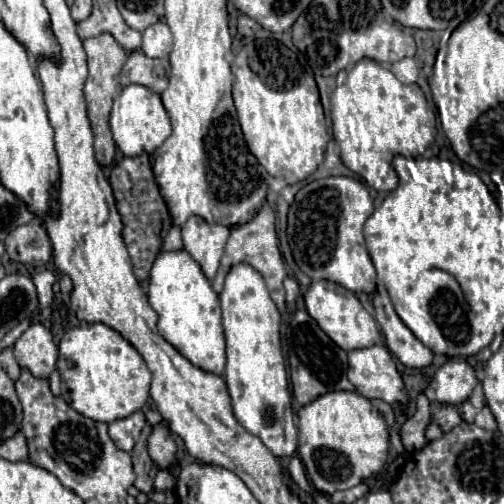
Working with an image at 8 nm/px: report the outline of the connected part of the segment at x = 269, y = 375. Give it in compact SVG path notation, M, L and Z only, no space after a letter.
M234 264L226 274L224 288L220 292L220 302L222 302L222 326L226 336L224 378L232 398L234 416L250 434L258 436L274 456L278 458L293 456L298 448L298 429L294 424L287 369L280 344L280 312L268 294L264 278L250 264Z

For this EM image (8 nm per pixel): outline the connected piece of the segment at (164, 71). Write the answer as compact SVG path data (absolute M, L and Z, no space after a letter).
M132 52L120 72L120 84L142 84L162 94L168 86L168 64L166 60L152 60L144 52Z

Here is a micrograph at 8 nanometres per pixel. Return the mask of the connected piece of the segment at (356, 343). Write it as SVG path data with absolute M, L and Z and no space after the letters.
M318 280L310 284L308 292L304 294L304 300L306 300L308 314L340 348L356 350L356 348L368 348L380 342L380 330L374 316L360 304L360 300L350 290L328 280Z

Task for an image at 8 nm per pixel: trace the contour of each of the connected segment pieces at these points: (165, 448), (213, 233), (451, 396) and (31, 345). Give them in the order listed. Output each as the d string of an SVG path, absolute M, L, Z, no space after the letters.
M168 422L154 426L152 436L148 438L148 452L152 462L160 470L172 470L176 464L176 442L172 440Z
M190 216L188 222L182 226L184 250L188 250L192 258L200 264L208 280L212 280L218 272L228 236L230 236L228 226L210 224L200 216Z
M450 358L446 364L442 364L436 370L432 382L424 392L432 402L436 400L442 404L458 406L464 400L468 400L476 384L478 384L476 372L468 362Z
M34 322L14 342L14 356L16 356L16 362L28 368L34 376L48 378L50 372L56 370L58 348L52 340L50 330L44 324Z

